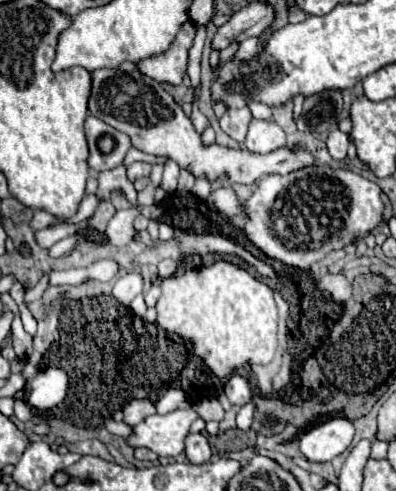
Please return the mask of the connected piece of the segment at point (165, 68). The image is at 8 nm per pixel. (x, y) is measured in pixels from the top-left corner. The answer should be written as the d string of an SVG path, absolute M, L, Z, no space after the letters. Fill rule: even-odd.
M188 19L174 43L162 53L162 55L154 55L150 59L144 59L142 63L138 63L138 71L142 71L142 75L158 81L158 83L170 83L170 85L180 85L184 75L186 75L186 67L188 67L188 49L192 47L196 35L196 25L192 19Z

